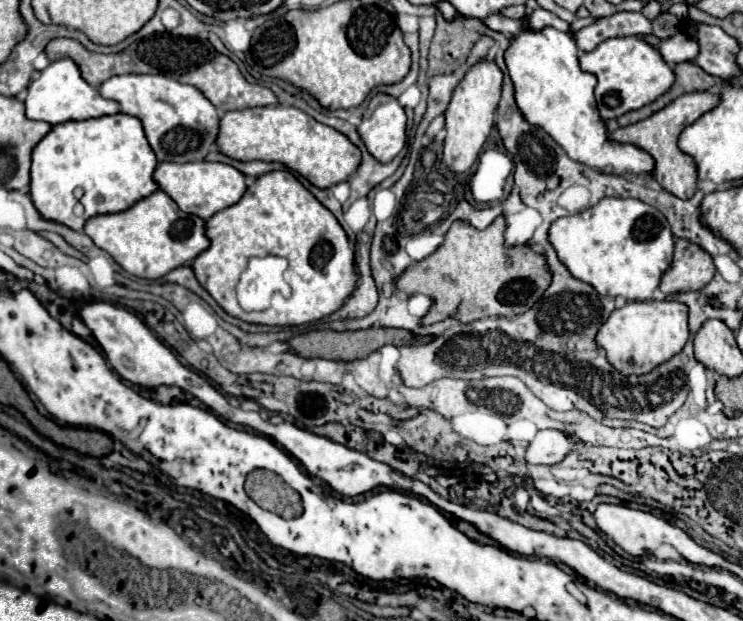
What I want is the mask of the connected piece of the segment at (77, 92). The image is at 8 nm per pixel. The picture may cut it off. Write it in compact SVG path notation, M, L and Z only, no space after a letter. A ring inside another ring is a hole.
M70 58L56 60L48 68L38 72L32 78L32 84L28 86L28 98L24 100L24 104L26 104L26 116L30 120L44 120L50 124L62 124L68 120L100 118L106 114L120 112L120 104L114 100L102 98L100 92L82 78L78 64Z

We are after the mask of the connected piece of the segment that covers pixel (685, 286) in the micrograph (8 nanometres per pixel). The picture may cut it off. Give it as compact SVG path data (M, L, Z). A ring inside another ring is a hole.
M678 238L674 248L672 268L662 276L660 290L664 294L678 294L704 288L716 274L712 256L690 240Z

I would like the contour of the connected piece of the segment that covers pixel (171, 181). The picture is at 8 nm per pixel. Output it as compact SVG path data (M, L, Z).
M160 162L154 180L158 182L160 190L164 190L180 210L188 214L196 214L204 220L214 216L216 212L236 204L244 192L246 192L246 176L236 170L230 164L224 162L186 162L186 164L176 164L176 162Z

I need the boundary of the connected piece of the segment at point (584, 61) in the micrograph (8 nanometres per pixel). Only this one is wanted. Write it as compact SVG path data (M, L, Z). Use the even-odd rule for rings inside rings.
M638 36L610 38L592 52L580 52L580 68L584 68L584 72L592 72L598 78L594 94L604 120L618 118L630 110L638 110L654 102L666 94L676 80L674 68L662 58L660 50Z

